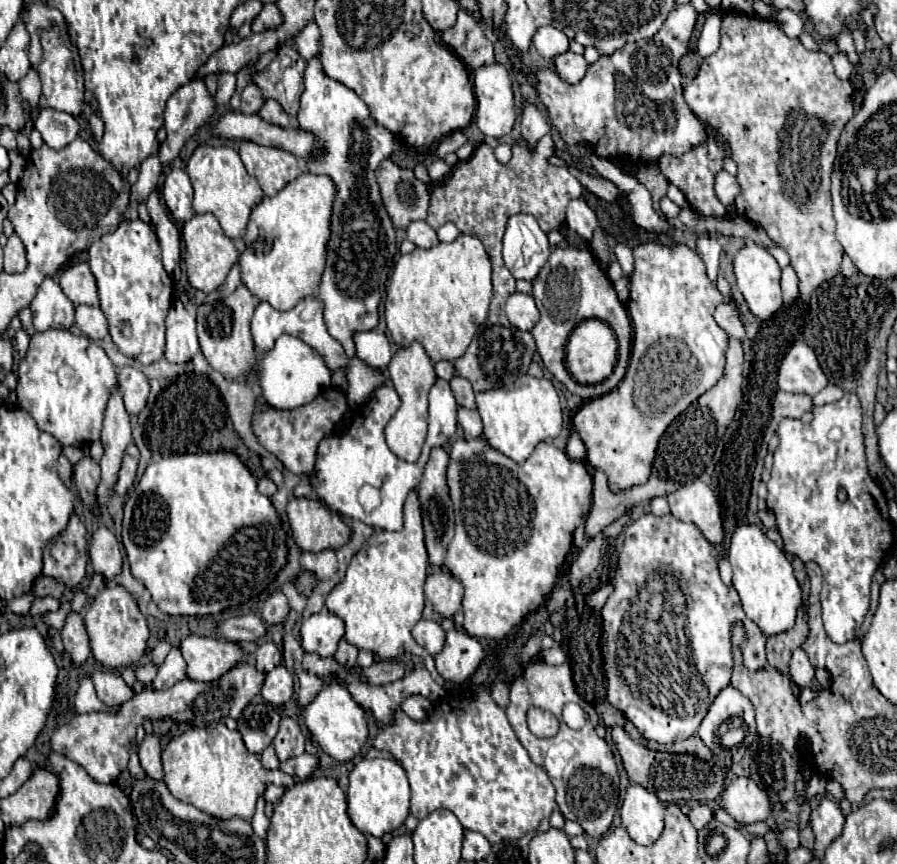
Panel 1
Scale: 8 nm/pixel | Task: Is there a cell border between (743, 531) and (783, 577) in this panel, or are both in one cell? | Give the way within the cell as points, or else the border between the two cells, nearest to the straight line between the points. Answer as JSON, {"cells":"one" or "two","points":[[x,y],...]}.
{"cells":"one","points":[[756,535]]}

